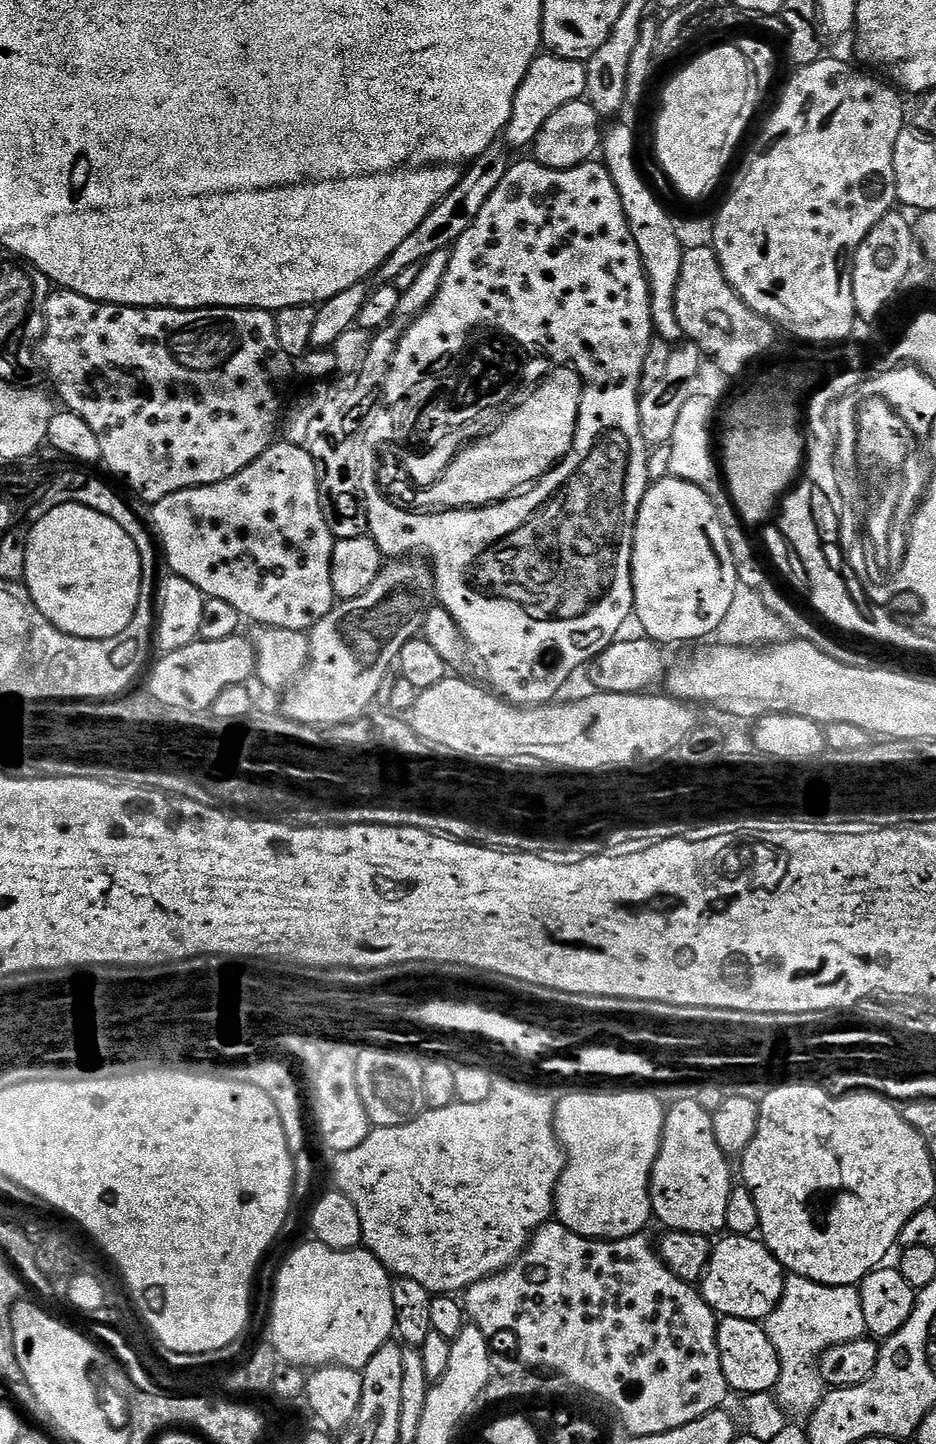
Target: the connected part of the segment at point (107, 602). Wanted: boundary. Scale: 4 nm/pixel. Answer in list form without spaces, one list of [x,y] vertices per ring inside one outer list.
[[[58,504],[52,507],[37,524],[29,527],[27,541],[26,564],[22,583],[31,594],[38,610],[55,628],[71,636],[86,639],[114,638],[118,634],[122,634],[122,630],[126,630],[126,626],[129,626],[139,608],[139,591],[142,590],[143,582],[142,558],[138,558],[138,546],[134,546],[134,538],[130,538],[130,534],[126,534],[126,530],[122,530],[122,526],[118,526],[118,522],[114,522],[114,518],[106,518],[106,514],[98,514],[98,510],[94,510],[90,506]]]

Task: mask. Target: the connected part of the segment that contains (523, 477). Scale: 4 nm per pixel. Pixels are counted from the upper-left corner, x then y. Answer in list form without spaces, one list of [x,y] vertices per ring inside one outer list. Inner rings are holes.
[[[567,366],[557,367],[526,402],[511,409],[493,427],[497,428],[489,436],[473,439],[469,448],[455,453],[440,479],[420,492],[423,507],[428,510],[487,508],[535,484],[556,467],[559,457],[572,449],[583,393],[584,383],[576,371]]]

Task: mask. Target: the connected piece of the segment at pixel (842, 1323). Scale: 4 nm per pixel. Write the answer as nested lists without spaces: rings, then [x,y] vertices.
[[[789,1275],[784,1282],[784,1299],[782,1306],[775,1308],[766,1321],[768,1337],[774,1342],[774,1350],[778,1350],[780,1359],[780,1377],[774,1389],[774,1395],[784,1411],[793,1416],[807,1418],[812,1411],[823,1402],[826,1385],[820,1377],[820,1355],[830,1346],[838,1346],[846,1342],[865,1339],[868,1327],[866,1317],[862,1315],[862,1298],[859,1287],[826,1286],[801,1276]]]

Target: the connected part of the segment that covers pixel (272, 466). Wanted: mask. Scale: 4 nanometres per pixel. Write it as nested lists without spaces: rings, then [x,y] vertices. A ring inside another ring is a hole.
[[[274,442],[253,464],[246,466],[246,470],[217,484],[207,484],[201,488],[187,488],[170,494],[159,500],[157,504],[151,505],[150,512],[152,512],[150,524],[158,537],[163,559],[165,556],[169,566],[172,567],[169,568],[171,575],[186,578],[186,582],[194,582],[194,586],[202,590],[205,598],[212,597],[228,602],[245,621],[253,620],[253,625],[307,633],[318,622],[322,622],[322,618],[326,618],[326,614],[330,614],[338,603],[334,586],[330,582],[334,537],[330,534],[330,526],[326,526],[326,518],[319,500],[319,474],[316,472],[315,460],[308,448],[300,448],[298,445],[287,442]]]

